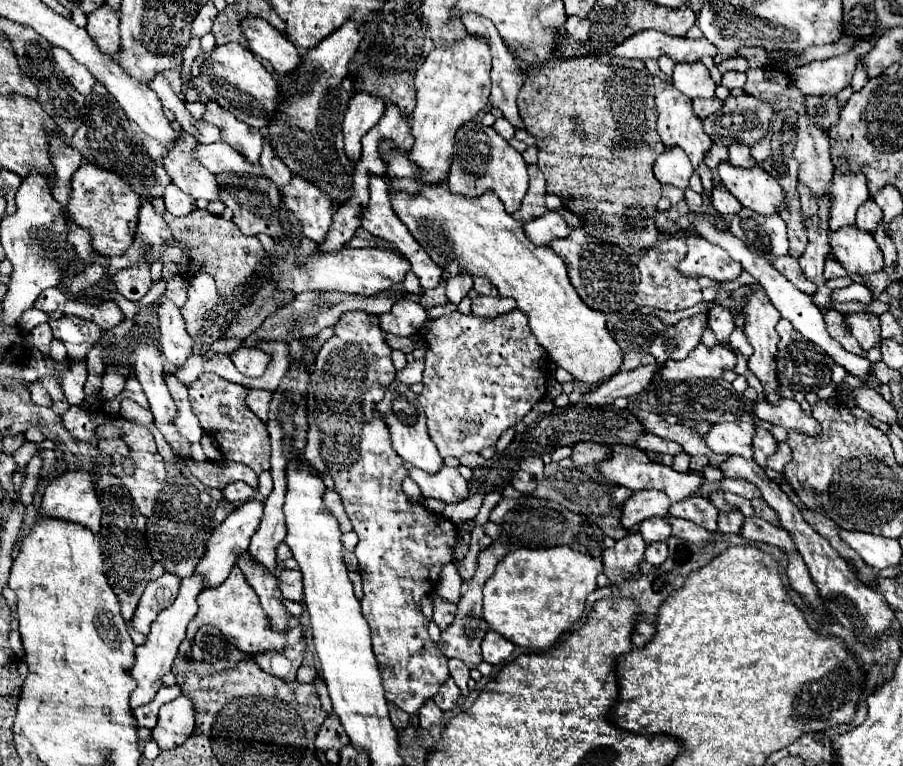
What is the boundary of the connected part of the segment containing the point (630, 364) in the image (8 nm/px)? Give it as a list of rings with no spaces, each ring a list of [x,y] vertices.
[[[626,351],[624,359],[622,359],[622,369],[630,371],[630,369],[636,369],[640,365],[650,365],[650,363],[656,363],[656,359],[650,353],[646,353],[646,351]]]

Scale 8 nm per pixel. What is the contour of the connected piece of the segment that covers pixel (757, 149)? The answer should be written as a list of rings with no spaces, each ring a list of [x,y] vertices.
[[[768,137],[768,139],[764,139],[764,141],[760,141],[760,143],[756,143],[756,145],[752,147],[752,157],[756,159],[756,165],[758,165],[758,167],[762,167],[762,163],[771,155],[770,139],[771,137]]]

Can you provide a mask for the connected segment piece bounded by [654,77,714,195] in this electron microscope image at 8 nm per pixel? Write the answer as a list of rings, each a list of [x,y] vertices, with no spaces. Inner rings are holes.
[[[654,77],[654,89],[656,89],[656,107],[658,107],[658,127],[656,127],[656,131],[658,131],[658,135],[660,135],[660,139],[662,139],[662,143],[664,143],[664,147],[666,147],[666,149],[672,149],[672,147],[684,149],[684,153],[690,157],[690,163],[692,163],[694,171],[696,171],[696,173],[700,175],[700,179],[702,179],[704,193],[710,195],[710,191],[714,189],[714,175],[712,175],[712,171],[706,167],[704,155],[706,155],[706,151],[712,147],[712,139],[704,133],[702,121],[694,115],[694,111],[692,111],[692,101],[690,101],[686,95],[682,95],[676,87],[668,85],[666,81],[662,81],[662,79],[658,79],[658,77]]]

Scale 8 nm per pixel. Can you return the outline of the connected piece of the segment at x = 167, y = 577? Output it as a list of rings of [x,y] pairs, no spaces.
[[[164,573],[162,577],[150,581],[140,597],[138,609],[134,611],[132,627],[140,633],[148,633],[150,623],[156,619],[156,615],[176,599],[178,587],[180,579],[172,573]]]

